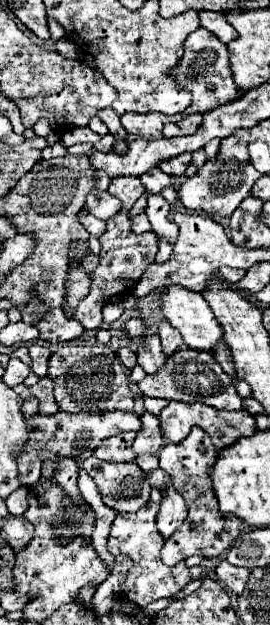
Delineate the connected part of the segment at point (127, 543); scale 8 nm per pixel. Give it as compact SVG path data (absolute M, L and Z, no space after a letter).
M147 503L145 507L141 507L137 513L119 513L117 519L113 521L113 529L109 535L109 551L111 553L127 553L133 561L135 567L129 569L127 573L127 595L128 601L137 603L139 607L149 605L155 599L161 597L173 597L177 595L189 581L193 579L201 579L201 567L167 567L161 563L161 549L165 545L165 539L161 537L161 533L155 527L155 515L159 511L159 505L155 503Z

